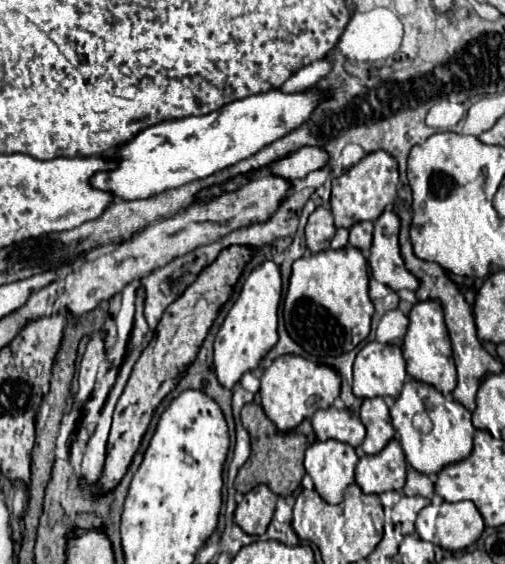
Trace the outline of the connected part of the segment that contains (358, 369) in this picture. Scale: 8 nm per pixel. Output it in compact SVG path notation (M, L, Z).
M369 342L353 364L353 394L359 398L397 398L407 378L405 360L399 346Z

